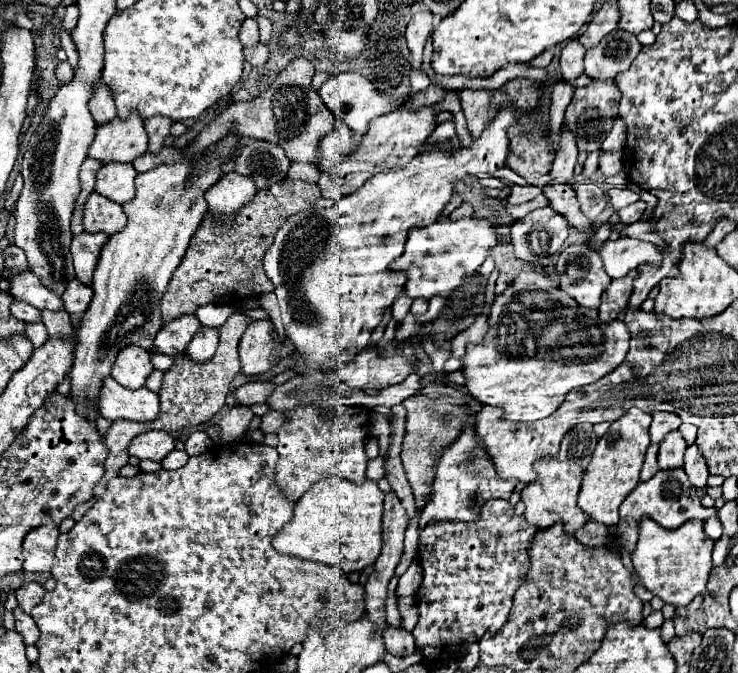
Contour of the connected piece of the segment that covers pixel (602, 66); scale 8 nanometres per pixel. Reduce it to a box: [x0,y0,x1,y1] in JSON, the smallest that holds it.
[584,30,642,80]

